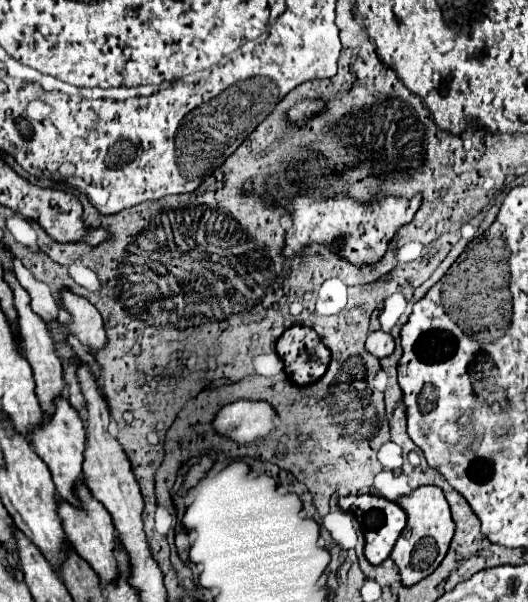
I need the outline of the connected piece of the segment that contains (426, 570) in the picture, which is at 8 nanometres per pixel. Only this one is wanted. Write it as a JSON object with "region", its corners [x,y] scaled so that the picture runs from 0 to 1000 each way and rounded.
{"region":[[[799,807],[792,814],[784,814],[780,821],[761,824],[750,837],[758,844],[765,844],[765,850],[773,857],[773,870],[761,880],[761,890],[754,894],[739,927],[754,940],[761,970],[784,973],[795,963],[803,963],[807,957],[814,957],[830,944],[830,937],[841,930],[841,924],[852,910],[852,897],[860,890],[860,867],[856,867],[841,817],[822,807]]]}

